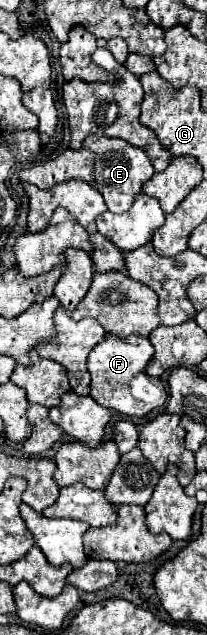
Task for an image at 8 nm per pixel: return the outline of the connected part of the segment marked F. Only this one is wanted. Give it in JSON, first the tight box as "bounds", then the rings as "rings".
{"bounds":[88,334,168,418],"rings":[[[108,334],[88,356],[88,372],[92,374],[92,398],[102,406],[112,408],[130,418],[144,418],[160,408],[168,392],[160,378],[146,374],[146,366],[154,356],[154,346],[146,338],[124,338],[118,340]]]}

